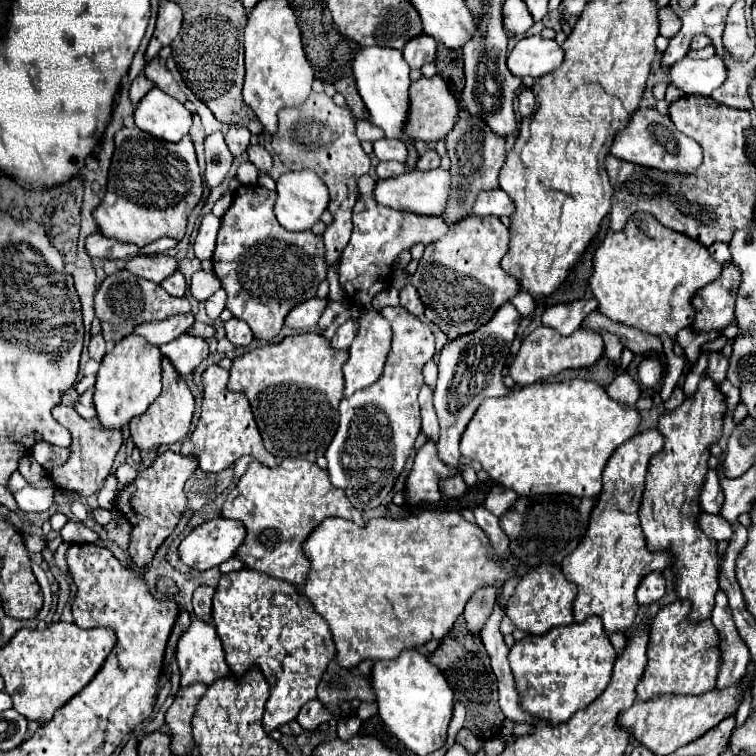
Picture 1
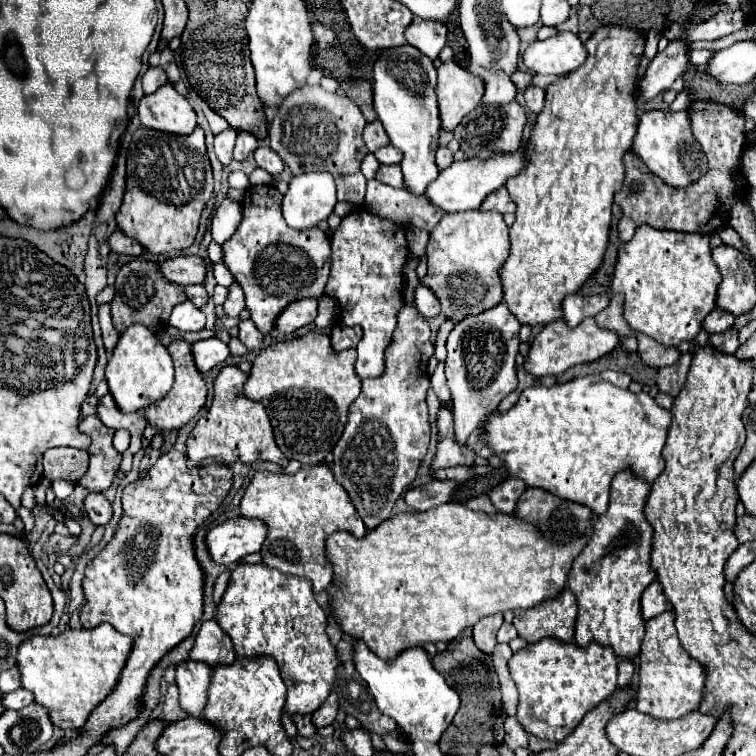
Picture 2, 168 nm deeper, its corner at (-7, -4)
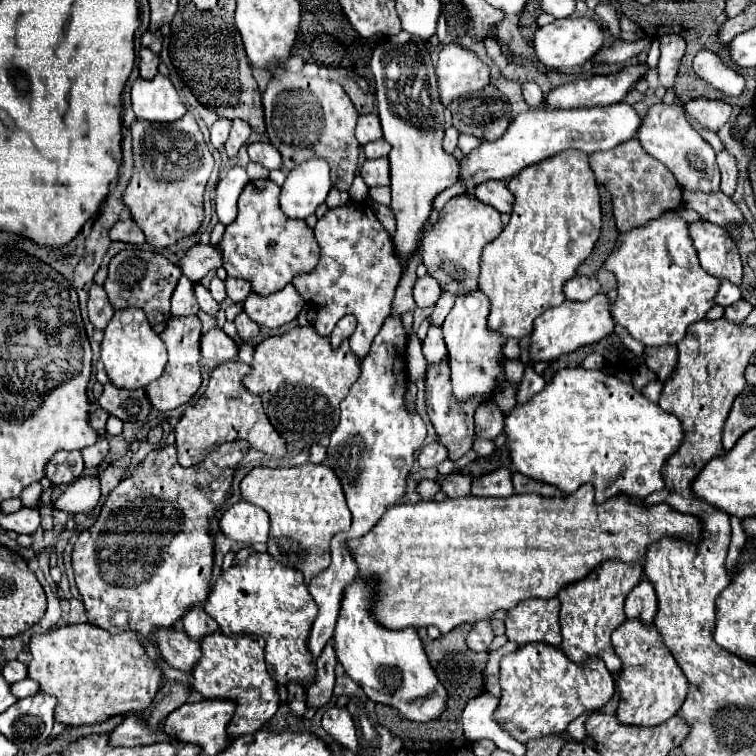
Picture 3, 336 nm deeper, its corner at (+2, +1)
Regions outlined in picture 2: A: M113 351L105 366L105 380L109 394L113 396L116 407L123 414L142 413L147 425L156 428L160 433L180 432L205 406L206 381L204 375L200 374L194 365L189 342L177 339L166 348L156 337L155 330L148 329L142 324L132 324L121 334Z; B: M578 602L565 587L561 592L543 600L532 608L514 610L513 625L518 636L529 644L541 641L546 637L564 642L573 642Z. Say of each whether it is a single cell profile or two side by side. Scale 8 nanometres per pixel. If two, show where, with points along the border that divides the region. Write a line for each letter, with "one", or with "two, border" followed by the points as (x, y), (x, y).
A: two, border (167, 348), (174, 368), (174, 378), (171, 387), (163, 396), (150, 403), (142, 412)
B: one

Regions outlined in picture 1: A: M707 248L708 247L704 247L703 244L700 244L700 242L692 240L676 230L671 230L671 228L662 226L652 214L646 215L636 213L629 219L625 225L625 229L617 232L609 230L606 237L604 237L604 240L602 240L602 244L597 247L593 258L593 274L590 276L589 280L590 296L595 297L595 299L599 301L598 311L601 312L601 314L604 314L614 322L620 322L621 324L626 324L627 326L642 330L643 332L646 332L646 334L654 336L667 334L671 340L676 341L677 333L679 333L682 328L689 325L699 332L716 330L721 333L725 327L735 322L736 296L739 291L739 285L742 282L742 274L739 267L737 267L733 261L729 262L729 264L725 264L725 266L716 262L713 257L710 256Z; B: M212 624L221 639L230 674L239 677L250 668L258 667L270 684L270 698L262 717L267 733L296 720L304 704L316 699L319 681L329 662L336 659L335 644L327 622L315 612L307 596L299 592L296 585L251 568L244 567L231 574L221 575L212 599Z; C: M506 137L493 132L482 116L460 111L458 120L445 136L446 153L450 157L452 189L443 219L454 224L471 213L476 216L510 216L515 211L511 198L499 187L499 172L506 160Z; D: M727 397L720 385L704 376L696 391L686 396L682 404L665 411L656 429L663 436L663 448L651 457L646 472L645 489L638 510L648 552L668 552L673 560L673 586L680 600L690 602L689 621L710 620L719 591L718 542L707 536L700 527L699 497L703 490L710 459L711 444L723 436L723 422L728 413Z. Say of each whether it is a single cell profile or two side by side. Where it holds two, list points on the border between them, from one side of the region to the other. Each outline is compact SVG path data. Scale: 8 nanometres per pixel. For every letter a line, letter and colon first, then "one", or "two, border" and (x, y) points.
A: two, border (723, 266), (718, 276), (705, 284), (691, 299), (694, 317), (690, 325)
B: one
C: two, border (498, 187), (483, 190), (475, 198), (472, 212)
D: one

